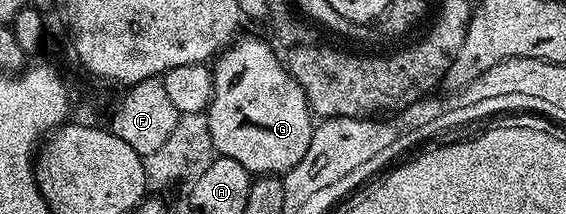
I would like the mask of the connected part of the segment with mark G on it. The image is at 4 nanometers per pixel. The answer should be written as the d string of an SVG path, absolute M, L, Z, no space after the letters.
M243 36L232 43L231 47L224 52L220 52L213 64L213 94L211 95L211 105L207 107L206 115L208 120L209 134L212 136L212 146L218 155L225 158L233 158L233 162L241 162L241 166L245 166L245 170L254 174L256 177L261 176L279 176L290 172L293 166L297 166L297 162L301 162L301 158L305 158L305 150L309 150L309 142L311 141L311 133L313 131L313 113L305 98L305 90L301 90L301 86L295 81L295 77L291 75L288 65L279 61L279 56L262 40L259 36Z

